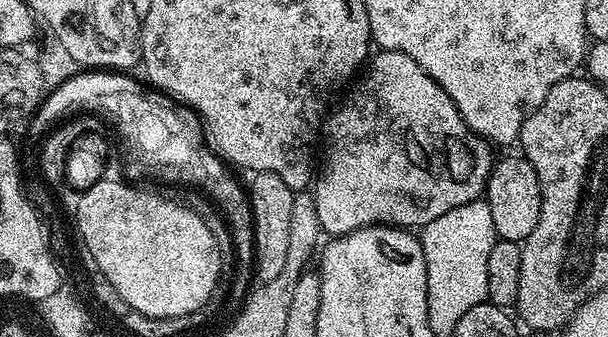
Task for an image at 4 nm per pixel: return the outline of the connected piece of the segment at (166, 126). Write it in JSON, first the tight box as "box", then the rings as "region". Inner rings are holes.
{"box":[30,72,256,275],"region":[[[79,72],[51,91],[56,98],[49,93],[41,101],[39,110],[30,119],[30,127],[32,126],[34,133],[43,135],[49,129],[48,122],[60,120],[60,110],[68,110],[68,106],[100,106],[100,110],[108,110],[112,119],[116,118],[116,122],[120,122],[119,130],[124,130],[124,134],[128,134],[128,138],[132,138],[132,142],[136,142],[136,146],[140,146],[140,150],[144,150],[148,158],[156,158],[156,162],[172,162],[172,166],[184,166],[184,170],[188,170],[188,178],[192,178],[188,186],[195,188],[215,204],[228,223],[228,230],[232,234],[232,248],[236,252],[235,269],[251,275],[256,245],[252,231],[252,205],[245,183],[239,182],[231,174],[233,171],[212,153],[201,127],[195,121],[192,123],[183,109],[170,104],[169,99],[159,90],[128,77],[132,76],[124,72]]]}

